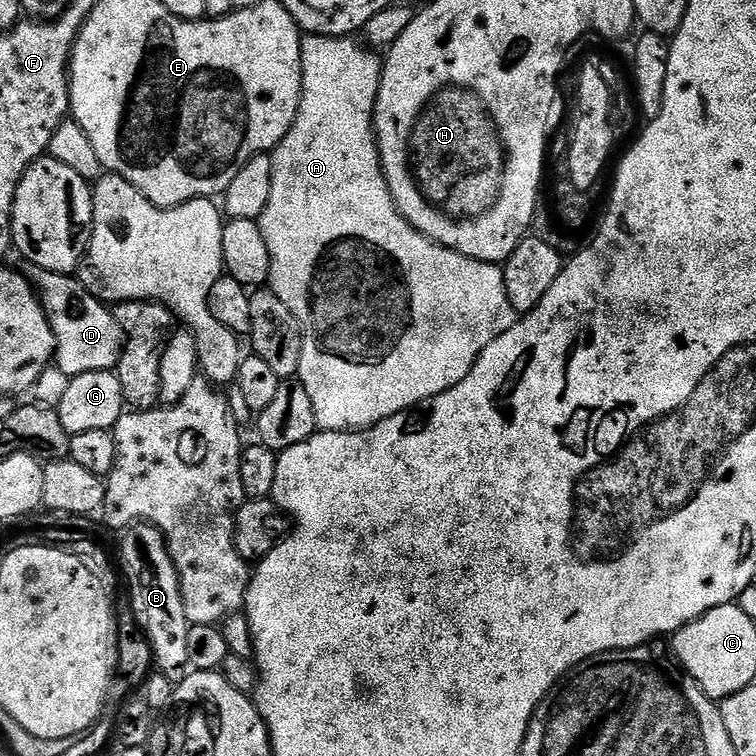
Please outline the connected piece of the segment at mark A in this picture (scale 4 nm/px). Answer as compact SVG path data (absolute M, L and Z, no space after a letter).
M305 35L300 42L302 50L302 94L298 114L282 142L273 148L272 185L270 186L270 202L266 202L266 210L258 221L262 230L262 238L266 238L268 251L267 283L286 306L294 314L304 333L302 346L302 362L298 378L302 386L306 386L306 394L310 394L310 402L314 402L314 418L317 429L325 432L354 432L362 428L373 428L378 422L390 418L408 408L416 408L422 402L458 386L466 374L474 366L474 362L490 346L490 342L498 339L503 332L516 325L518 313L510 306L506 298L506 282L504 270L499 263L487 264L484 260L475 260L449 248L443 248L418 231L396 209L394 198L388 189L384 171L380 165L380 151L376 146L376 130L372 126L372 115L376 109L376 99L380 89L380 73L382 60L371 47L365 46L359 39L347 36L310 36Z

